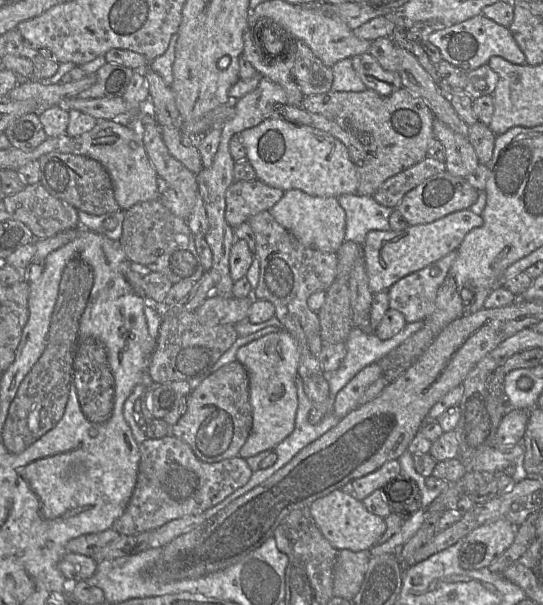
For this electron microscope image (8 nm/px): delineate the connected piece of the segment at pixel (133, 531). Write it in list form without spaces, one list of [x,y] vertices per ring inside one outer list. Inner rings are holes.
[[[172,435],[159,439],[148,438],[139,444],[139,451],[141,457],[134,492],[125,512],[116,520],[112,528],[121,536],[136,535],[146,531],[152,531],[171,520],[187,515],[203,513],[244,486],[253,474],[246,459],[240,456],[216,463],[201,461],[187,443]]]

